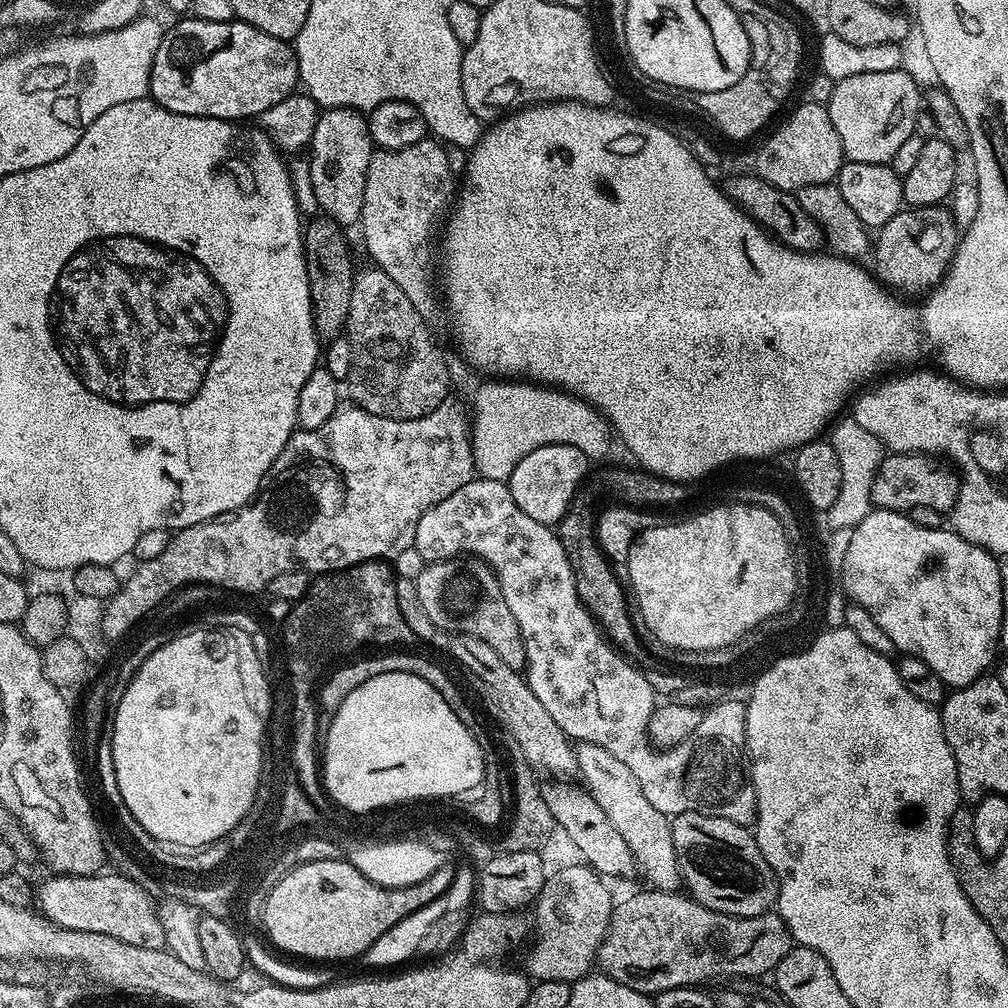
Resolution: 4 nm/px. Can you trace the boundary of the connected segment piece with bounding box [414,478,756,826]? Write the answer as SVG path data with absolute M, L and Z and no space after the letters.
M474 478L466 486L454 490L454 494L442 498L442 502L438 502L430 510L426 510L426 514L422 514L422 518L418 522L418 530L414 534L414 545L418 553L422 554L425 562L450 560L453 556L467 554L469 556L479 556L481 560L487 561L489 566L496 571L496 577L502 586L504 601L506 606L510 606L510 614L514 614L514 622L518 622L518 630L522 634L522 640L526 646L526 679L530 690L534 690L534 695L537 696L538 702L542 702L542 706L546 706L547 712L550 713L550 718L554 718L554 722L558 722L558 726L562 726L562 730L567 734L569 740L581 744L602 746L602 750L610 750L610 754L614 754L614 758L618 758L618 762L623 762L632 771L634 778L638 778L638 786L642 786L642 794L646 794L646 799L656 809L662 810L662 814L666 814L669 818L683 812L701 812L718 818L730 818L730 822L738 822L745 826L751 825L755 821L756 795L754 794L750 761L748 759L748 739L746 738L746 714L748 709L745 701L743 699L729 698L719 704L713 704L705 711L702 722L698 722L698 730L694 730L694 734L690 734L690 738L678 742L673 748L658 750L648 736L648 717L656 708L658 697L655 692L649 689L647 675L643 671L640 673L632 665L635 663L625 659L606 639L600 625L588 613L588 607L580 601L580 595L576 589L576 579L572 573L570 562L566 558L566 550L562 546L559 535L549 525L542 522L534 522L534 518L530 518L530 514L525 514L522 510L518 510L518 506L514 502L514 498L510 494L505 481Z

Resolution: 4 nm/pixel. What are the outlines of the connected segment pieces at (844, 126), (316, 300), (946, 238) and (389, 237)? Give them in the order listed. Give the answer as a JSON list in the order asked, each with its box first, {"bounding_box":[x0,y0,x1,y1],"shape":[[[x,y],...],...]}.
[{"bounding_box":[826,71,922,165],"shape":[[[904,71],[854,74],[854,78],[836,81],[834,94],[830,94],[826,107],[848,160],[891,165],[902,142],[917,131],[916,119],[922,116],[922,92],[920,96],[915,78]]]},{"bounding_box":[304,214,355,344],"shape":[[[325,214],[313,217],[304,228],[304,252],[307,258],[307,278],[310,282],[312,320],[317,339],[327,344],[345,331],[355,267],[352,268],[350,248],[343,227]]]},{"bounding_box":[874,207,958,297],"shape":[[[947,207],[901,210],[875,233],[874,275],[885,288],[893,293],[903,294],[905,297],[916,295],[919,297],[935,288],[947,275],[952,266],[957,243],[958,225]]]},{"bounding_box":[358,138,454,314],"shape":[[[432,138],[414,142],[414,146],[402,146],[402,150],[381,148],[373,151],[358,223],[358,230],[364,235],[364,248],[372,258],[371,263],[398,282],[398,286],[402,286],[402,294],[406,294],[406,298],[410,298],[422,314],[429,314],[436,308],[436,288],[432,285],[432,239],[435,236],[437,239],[438,229],[454,200],[452,164],[448,161],[447,151],[449,149],[443,143]]]}]

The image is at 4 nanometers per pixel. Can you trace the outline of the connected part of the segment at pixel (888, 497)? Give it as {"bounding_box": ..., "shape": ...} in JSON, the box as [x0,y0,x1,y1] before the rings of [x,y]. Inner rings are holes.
{"bounding_box":[872,452,960,514],"shape":[[[893,452],[885,455],[873,478],[872,503],[876,508],[910,514],[918,506],[951,513],[960,493],[960,477],[951,463],[922,452]]]}

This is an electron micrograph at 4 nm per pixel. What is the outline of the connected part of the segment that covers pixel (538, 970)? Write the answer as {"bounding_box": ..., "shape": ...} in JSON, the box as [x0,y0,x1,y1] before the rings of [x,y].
{"bounding_box":[522,862,614,984],"shape":[[[583,862],[568,864],[565,868],[560,868],[556,873],[552,872],[544,882],[544,888],[539,893],[539,899],[535,901],[536,924],[534,920],[534,936],[536,941],[532,944],[532,949],[528,952],[528,957],[522,965],[523,971],[527,973],[533,981],[557,980],[572,984],[581,980],[583,976],[589,975],[597,963],[600,947],[606,938],[606,930],[610,926],[610,918],[614,907],[612,892],[607,888],[605,877],[588,867]]]}

